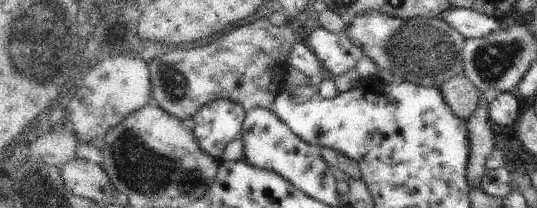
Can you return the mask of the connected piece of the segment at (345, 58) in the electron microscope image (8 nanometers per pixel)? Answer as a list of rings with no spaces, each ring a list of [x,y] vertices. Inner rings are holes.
[[[328,29],[312,31],[306,43],[322,63],[322,71],[328,77],[344,75],[346,71],[354,69],[356,63],[364,57],[364,51],[356,47],[346,35],[332,33]]]

